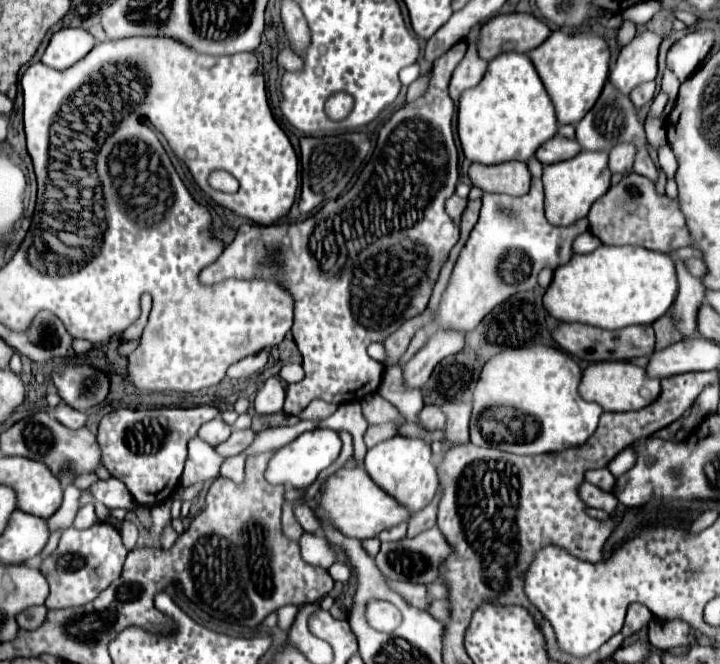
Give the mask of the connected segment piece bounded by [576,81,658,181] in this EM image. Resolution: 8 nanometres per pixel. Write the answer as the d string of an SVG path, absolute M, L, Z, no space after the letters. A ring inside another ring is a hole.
M610 81L604 85L602 95L598 97L596 105L588 111L588 115L576 125L576 141L586 149L586 151L610 151L616 141L620 143L632 143L636 147L636 159L634 159L634 171L638 175L644 175L652 181L656 181L658 177L658 169L652 163L650 155L648 155L648 141L646 141L646 133L644 133L644 123L640 123L638 115L636 115L636 107L634 103L622 95Z

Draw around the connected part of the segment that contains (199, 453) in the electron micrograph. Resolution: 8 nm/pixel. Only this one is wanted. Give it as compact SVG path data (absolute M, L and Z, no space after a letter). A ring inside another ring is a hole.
M194 437L188 443L188 459L184 467L184 487L190 487L198 481L216 479L222 463L224 463L224 457L220 453L216 453L208 443L202 443L202 439Z

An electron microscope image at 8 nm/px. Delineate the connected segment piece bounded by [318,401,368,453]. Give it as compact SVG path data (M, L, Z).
M358 401L340 405L338 411L334 415L330 415L328 419L320 421L318 427L332 429L332 431L348 431L348 433L352 433L354 443L356 443L356 453L366 453L366 445L364 445L362 437L364 437L364 433L368 429L368 423L366 423L366 419L362 415L362 409L360 409Z

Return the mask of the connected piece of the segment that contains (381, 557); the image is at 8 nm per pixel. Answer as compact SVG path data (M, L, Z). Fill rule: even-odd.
M432 527L428 531L422 531L414 539L406 537L406 539L400 539L396 543L382 543L374 561L376 561L376 567L380 569L380 573L388 579L428 585L428 583L434 583L436 579L440 579L438 567L440 567L442 559L446 559L446 555L450 555L450 545L446 545L446 539L440 533L440 529Z

